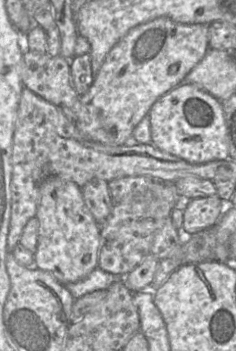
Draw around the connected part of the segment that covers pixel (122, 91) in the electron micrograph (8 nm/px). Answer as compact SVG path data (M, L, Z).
M159 17L138 25L128 32L108 53L88 91L79 97L79 110L74 121L77 129L88 139L108 145L125 145L132 140L136 126L148 115L153 104L180 85L188 73L209 50L207 24L183 24Z

